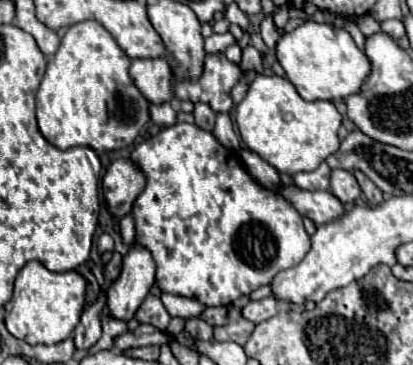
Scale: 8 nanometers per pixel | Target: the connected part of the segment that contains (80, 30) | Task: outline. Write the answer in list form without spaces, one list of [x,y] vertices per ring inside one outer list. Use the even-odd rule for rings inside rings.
[[[95,20],[73,24],[61,38],[59,50],[49,58],[47,72],[37,90],[37,122],[41,134],[57,146],[67,150],[73,146],[89,146],[97,152],[111,152],[133,144],[133,140],[145,130],[149,122],[149,100],[137,90],[129,78],[129,56],[119,48],[113,36]]]

